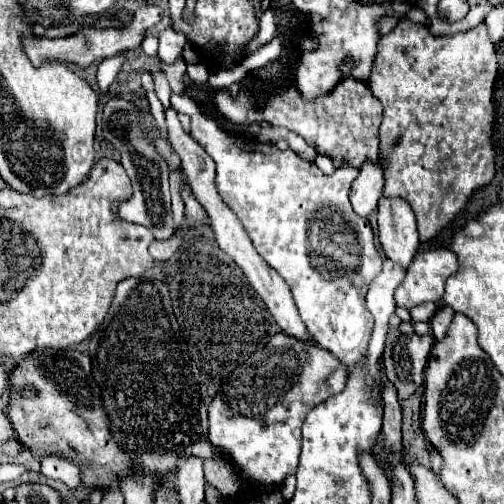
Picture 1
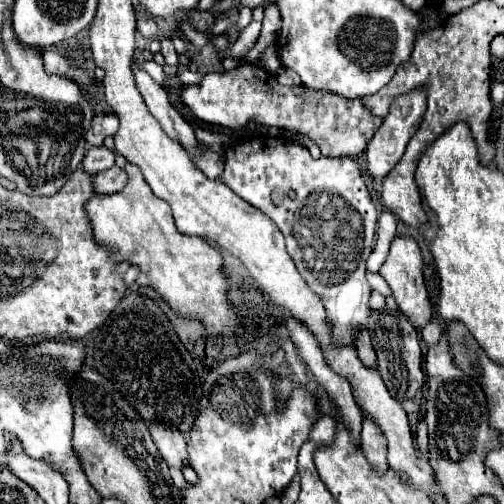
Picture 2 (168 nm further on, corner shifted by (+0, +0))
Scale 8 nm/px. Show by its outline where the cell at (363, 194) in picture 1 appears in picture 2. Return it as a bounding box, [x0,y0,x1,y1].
[367,88,427,180]

